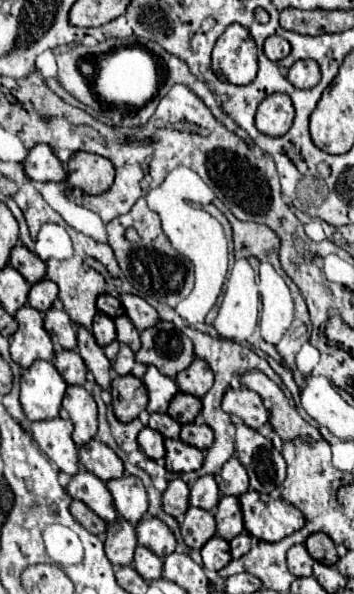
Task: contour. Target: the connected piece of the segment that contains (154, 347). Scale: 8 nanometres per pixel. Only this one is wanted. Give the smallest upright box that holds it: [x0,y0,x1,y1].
[136,321,194,379]

